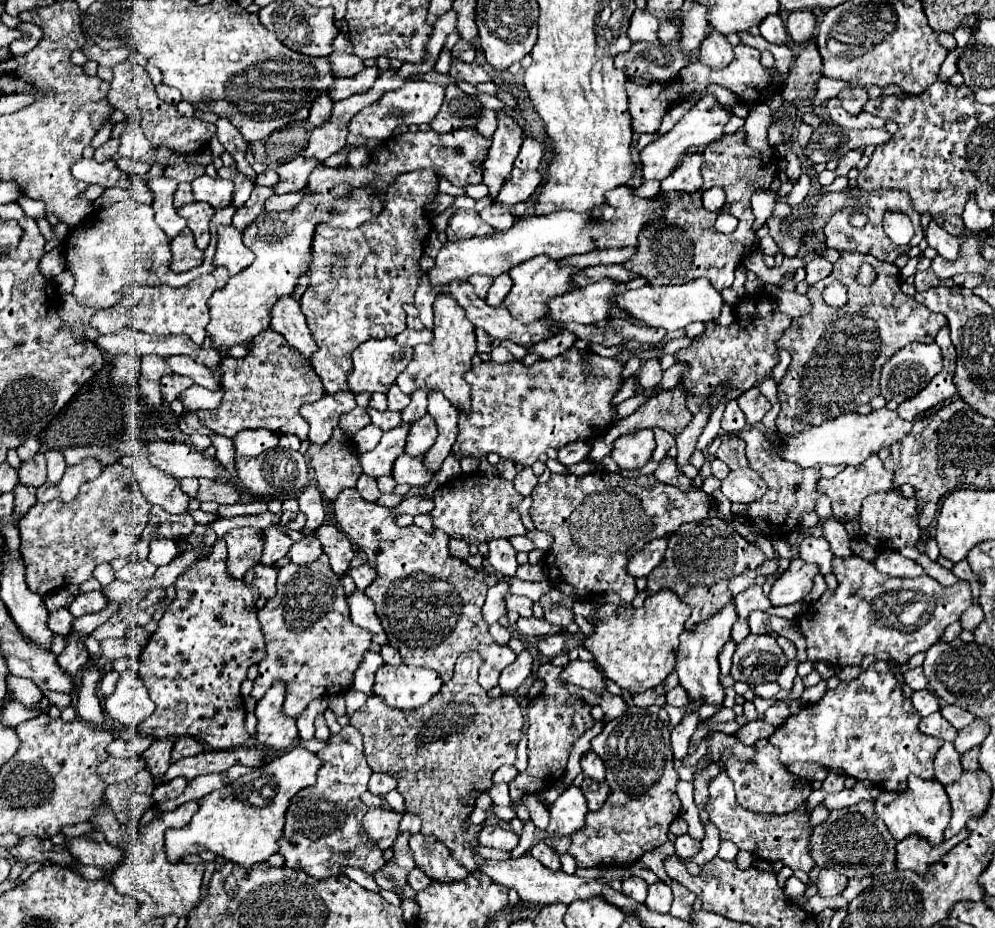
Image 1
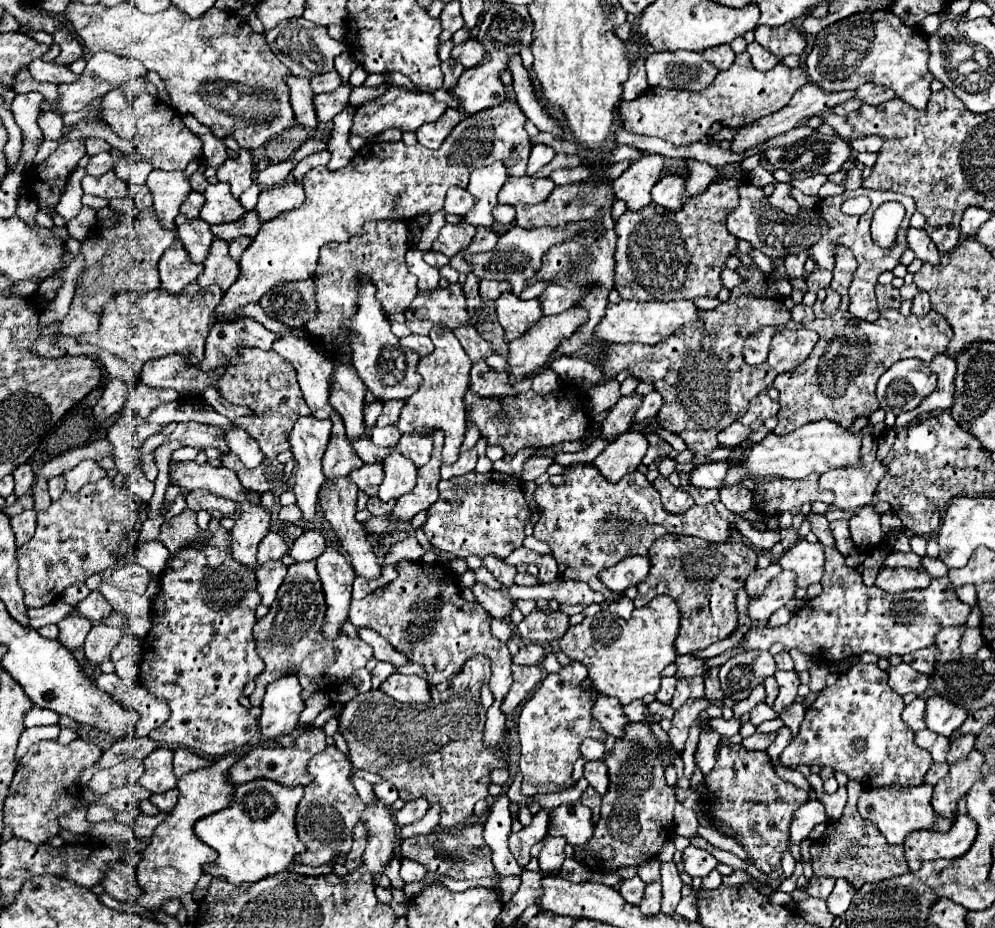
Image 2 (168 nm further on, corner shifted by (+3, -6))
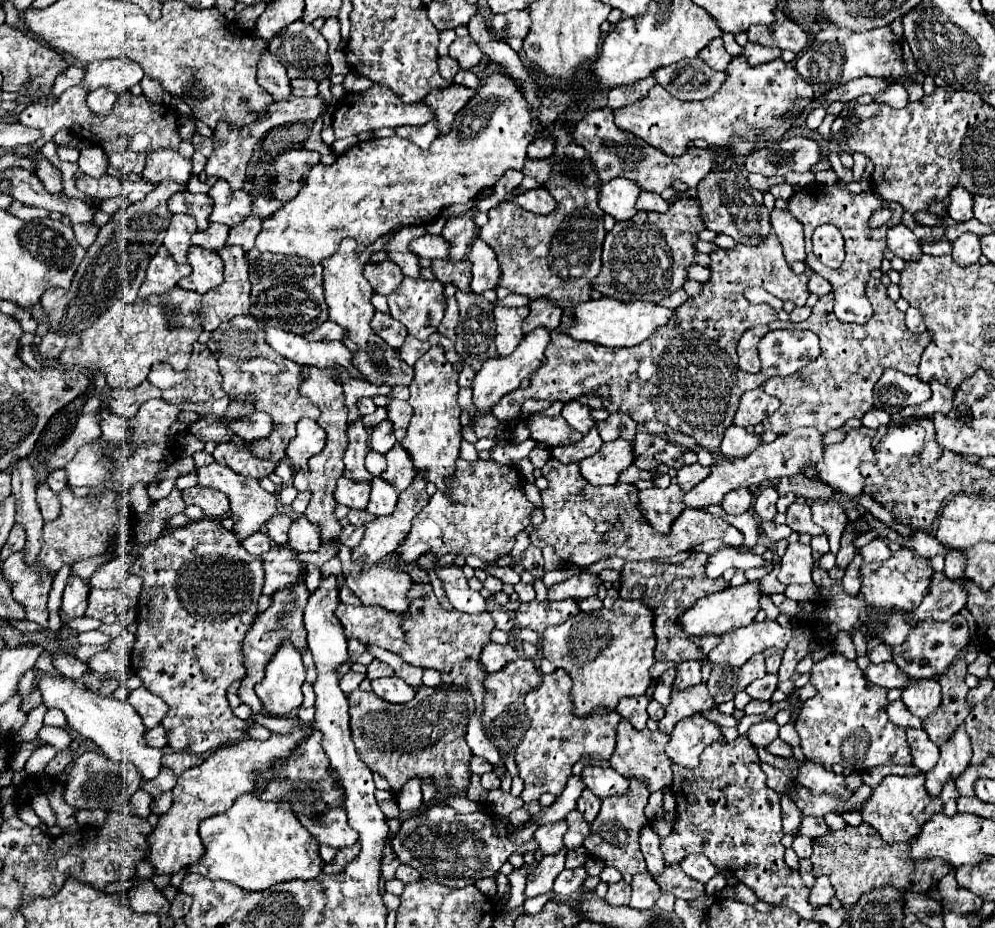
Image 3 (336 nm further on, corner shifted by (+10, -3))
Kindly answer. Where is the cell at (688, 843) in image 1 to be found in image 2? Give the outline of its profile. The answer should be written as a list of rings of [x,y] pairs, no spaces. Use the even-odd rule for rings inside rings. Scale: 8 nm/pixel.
[[[692,844],[684,850],[682,860],[684,860],[684,870],[690,876],[700,876],[700,878],[708,876],[714,870],[714,866],[718,864],[718,860],[708,850],[702,850],[702,848],[692,846]]]

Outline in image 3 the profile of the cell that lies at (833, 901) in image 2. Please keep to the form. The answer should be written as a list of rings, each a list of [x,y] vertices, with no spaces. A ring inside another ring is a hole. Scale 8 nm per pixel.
[[[815,877],[815,883],[813,883],[813,887],[809,889],[809,903],[811,903],[813,907],[829,905],[833,893],[835,893],[835,889],[831,887],[831,883],[829,883],[827,877]]]

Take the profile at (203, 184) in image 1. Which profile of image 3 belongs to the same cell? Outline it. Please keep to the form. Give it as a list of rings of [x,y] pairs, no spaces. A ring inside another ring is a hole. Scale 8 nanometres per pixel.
[[[217,181],[209,189],[209,197],[215,201],[211,221],[213,223],[223,223],[229,227],[239,225],[247,215],[253,205],[253,197],[247,191],[233,191],[227,181]]]

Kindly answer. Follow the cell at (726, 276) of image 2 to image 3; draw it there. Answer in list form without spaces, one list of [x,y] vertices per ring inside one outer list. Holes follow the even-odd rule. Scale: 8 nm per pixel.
[[[693,263],[693,265],[687,267],[687,279],[693,279],[693,281],[701,281],[701,283],[705,283],[705,279],[709,279],[709,269],[703,267],[703,265]]]

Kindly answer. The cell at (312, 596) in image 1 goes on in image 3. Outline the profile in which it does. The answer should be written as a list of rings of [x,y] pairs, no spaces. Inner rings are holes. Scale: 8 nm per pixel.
[[[303,583],[297,585],[297,587],[293,587],[293,589],[281,589],[281,591],[277,591],[273,595],[273,605],[267,611],[263,611],[263,613],[257,615],[251,631],[247,633],[247,637],[243,641],[243,655],[245,655],[243,665],[247,669],[247,675],[241,681],[241,687],[239,687],[237,695],[239,695],[241,703],[245,703],[245,705],[251,707],[253,713],[261,713],[261,701],[255,695],[255,689],[253,687],[263,679],[265,667],[271,661],[273,653],[277,651],[277,645],[281,641],[285,641],[285,639],[291,639],[291,643],[299,651],[303,651],[305,645],[307,645],[307,639],[305,639],[307,633],[305,633],[305,627],[303,627],[303,609],[307,605],[307,599],[309,599],[309,593],[307,593],[307,587]]]

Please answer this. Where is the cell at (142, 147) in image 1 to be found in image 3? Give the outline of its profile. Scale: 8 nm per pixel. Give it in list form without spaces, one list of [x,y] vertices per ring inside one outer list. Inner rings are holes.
[[[99,87],[99,89],[91,91],[89,97],[87,97],[89,109],[91,109],[93,113],[97,113],[97,115],[107,115],[107,113],[113,109],[115,101],[117,101],[117,95],[111,93],[111,91],[105,89],[105,87]]]

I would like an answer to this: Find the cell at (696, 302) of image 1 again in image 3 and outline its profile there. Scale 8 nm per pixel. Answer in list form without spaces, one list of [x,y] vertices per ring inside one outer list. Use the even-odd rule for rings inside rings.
[[[601,297],[597,301],[587,301],[585,305],[573,305],[573,317],[577,317],[577,325],[567,327],[563,333],[573,337],[575,341],[587,341],[605,347],[633,347],[643,343],[653,331],[667,325],[673,311],[665,309],[657,303],[635,301],[621,303],[611,297]]]

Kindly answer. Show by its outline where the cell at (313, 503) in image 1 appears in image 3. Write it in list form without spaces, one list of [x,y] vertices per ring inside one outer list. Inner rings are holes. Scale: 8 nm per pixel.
[[[301,419],[297,423],[297,437],[287,447],[287,457],[293,467],[307,467],[307,461],[325,447],[325,431],[313,419]]]

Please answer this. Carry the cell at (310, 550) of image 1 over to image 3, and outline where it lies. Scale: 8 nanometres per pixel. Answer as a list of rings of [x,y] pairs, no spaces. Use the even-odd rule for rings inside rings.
[[[299,517],[291,523],[287,545],[297,553],[319,551],[319,547],[321,547],[321,529],[317,529],[317,525],[307,521],[305,517]]]

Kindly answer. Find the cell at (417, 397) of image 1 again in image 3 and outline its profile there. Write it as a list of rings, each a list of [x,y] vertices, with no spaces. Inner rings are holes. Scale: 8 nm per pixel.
[[[381,477],[373,479],[373,487],[371,487],[371,499],[367,505],[367,513],[375,515],[375,517],[383,517],[393,513],[395,505],[397,505],[397,489],[393,485],[389,485],[387,481],[383,481]]]

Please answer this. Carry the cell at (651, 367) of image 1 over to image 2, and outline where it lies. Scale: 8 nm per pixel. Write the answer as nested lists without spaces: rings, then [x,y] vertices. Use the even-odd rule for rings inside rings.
[[[632,392],[630,396],[624,396],[618,400],[618,404],[614,408],[610,408],[608,418],[604,420],[602,426],[602,436],[608,440],[614,440],[618,434],[626,432],[630,428],[632,416],[636,414],[636,410],[640,408],[644,396],[638,392]]]

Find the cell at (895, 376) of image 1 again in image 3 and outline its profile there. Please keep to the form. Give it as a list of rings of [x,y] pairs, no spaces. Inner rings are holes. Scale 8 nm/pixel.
[[[887,369],[873,389],[875,409],[887,413],[897,413],[909,405],[925,403],[931,397],[927,383],[921,383],[917,377],[909,377],[901,371]]]

